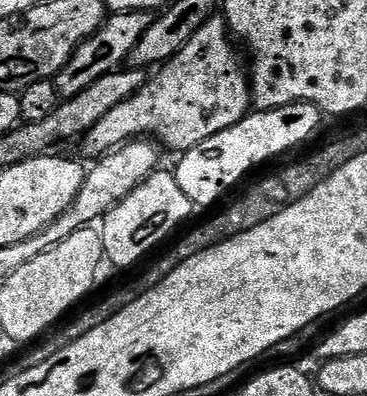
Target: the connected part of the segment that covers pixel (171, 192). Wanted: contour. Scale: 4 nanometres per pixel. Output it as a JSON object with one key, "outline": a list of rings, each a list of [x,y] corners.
{"outline":[[[164,171],[153,172],[102,217],[104,255],[120,268],[138,263],[194,211],[192,200],[182,194],[182,186],[178,186],[175,175]]]}

